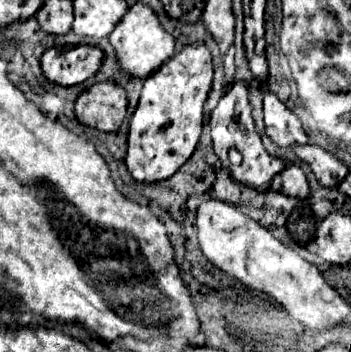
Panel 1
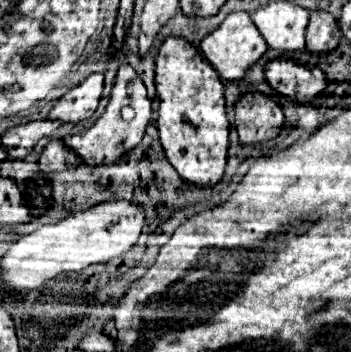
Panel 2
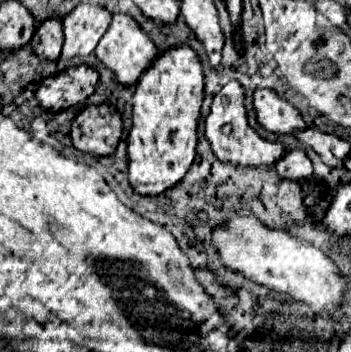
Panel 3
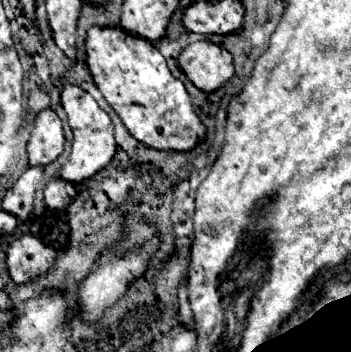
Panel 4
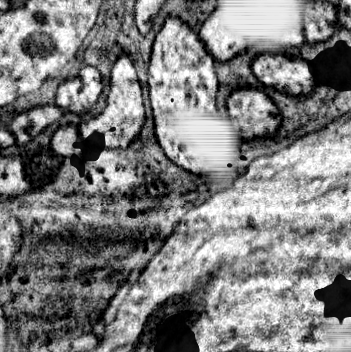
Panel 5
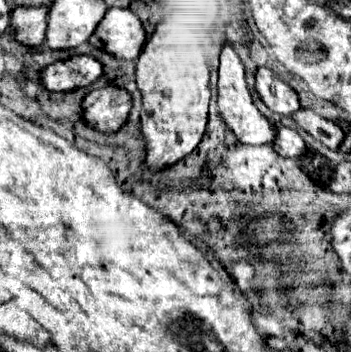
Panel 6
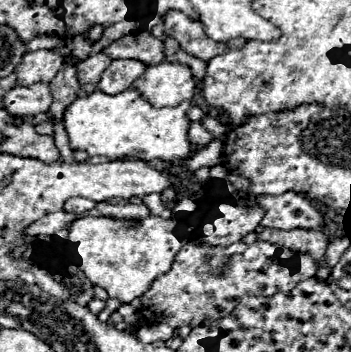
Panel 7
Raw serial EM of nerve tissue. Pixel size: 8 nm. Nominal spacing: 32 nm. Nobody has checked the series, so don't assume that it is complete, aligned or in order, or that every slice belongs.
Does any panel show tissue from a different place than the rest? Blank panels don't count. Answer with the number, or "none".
7

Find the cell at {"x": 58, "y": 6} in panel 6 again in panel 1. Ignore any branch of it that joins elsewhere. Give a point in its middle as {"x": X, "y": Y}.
{"x": 97, "y": 12}

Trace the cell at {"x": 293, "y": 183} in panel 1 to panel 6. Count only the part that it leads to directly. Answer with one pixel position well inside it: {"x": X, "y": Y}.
{"x": 291, "y": 144}

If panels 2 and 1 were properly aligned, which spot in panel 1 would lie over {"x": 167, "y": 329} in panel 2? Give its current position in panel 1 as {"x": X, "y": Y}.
{"x": 148, "y": 330}

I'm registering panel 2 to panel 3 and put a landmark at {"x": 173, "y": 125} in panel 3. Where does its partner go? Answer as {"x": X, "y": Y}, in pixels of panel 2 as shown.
{"x": 181, "y": 106}

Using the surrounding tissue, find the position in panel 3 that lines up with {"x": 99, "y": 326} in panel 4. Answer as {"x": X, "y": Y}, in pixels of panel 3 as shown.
{"x": 322, "y": 308}

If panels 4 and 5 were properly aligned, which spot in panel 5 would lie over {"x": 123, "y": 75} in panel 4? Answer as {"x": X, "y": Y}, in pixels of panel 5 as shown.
{"x": 177, "y": 83}

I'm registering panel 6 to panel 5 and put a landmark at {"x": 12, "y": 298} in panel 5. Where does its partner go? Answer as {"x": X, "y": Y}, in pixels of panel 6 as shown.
{"x": 336, "y": 295}

